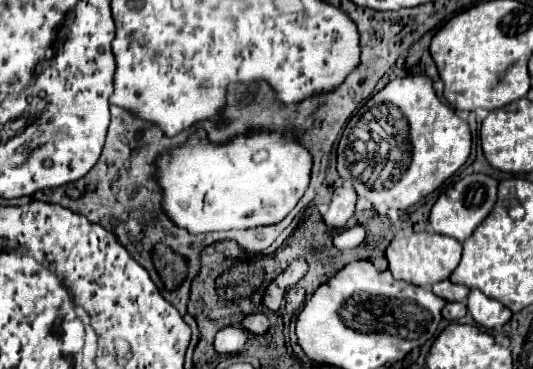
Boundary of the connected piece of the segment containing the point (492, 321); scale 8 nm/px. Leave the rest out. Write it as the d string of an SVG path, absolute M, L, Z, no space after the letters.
M472 289L470 295L468 295L468 311L474 317L474 321L480 327L486 327L486 329L500 327L500 325L508 323L510 317L512 317L512 311L510 309L506 309L500 303L496 303L496 299L486 297L478 289Z

